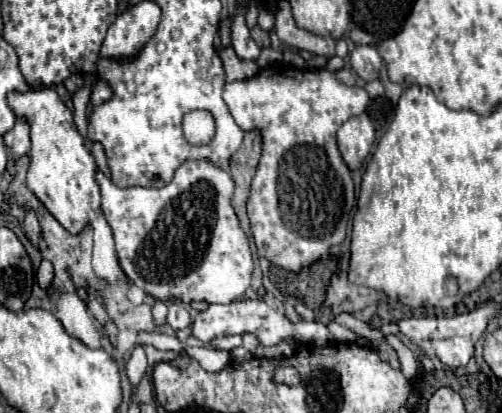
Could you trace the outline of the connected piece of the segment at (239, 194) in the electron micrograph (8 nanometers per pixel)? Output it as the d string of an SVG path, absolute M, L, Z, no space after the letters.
M247 132L243 138L243 144L239 146L239 150L231 156L231 178L235 182L235 194L231 198L231 206L241 222L241 228L249 232L249 218L245 214L245 204L249 198L249 190L251 190L251 180L257 168L261 156L261 134L259 132Z

